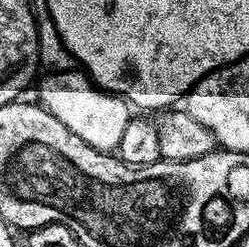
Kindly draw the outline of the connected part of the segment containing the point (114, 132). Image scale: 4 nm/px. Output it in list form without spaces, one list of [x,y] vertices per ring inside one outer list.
[[[75,70],[46,78],[40,85],[39,102],[92,148],[109,153],[115,152],[120,146],[126,125],[132,118],[131,106],[123,96],[114,95],[97,87],[85,72]]]

